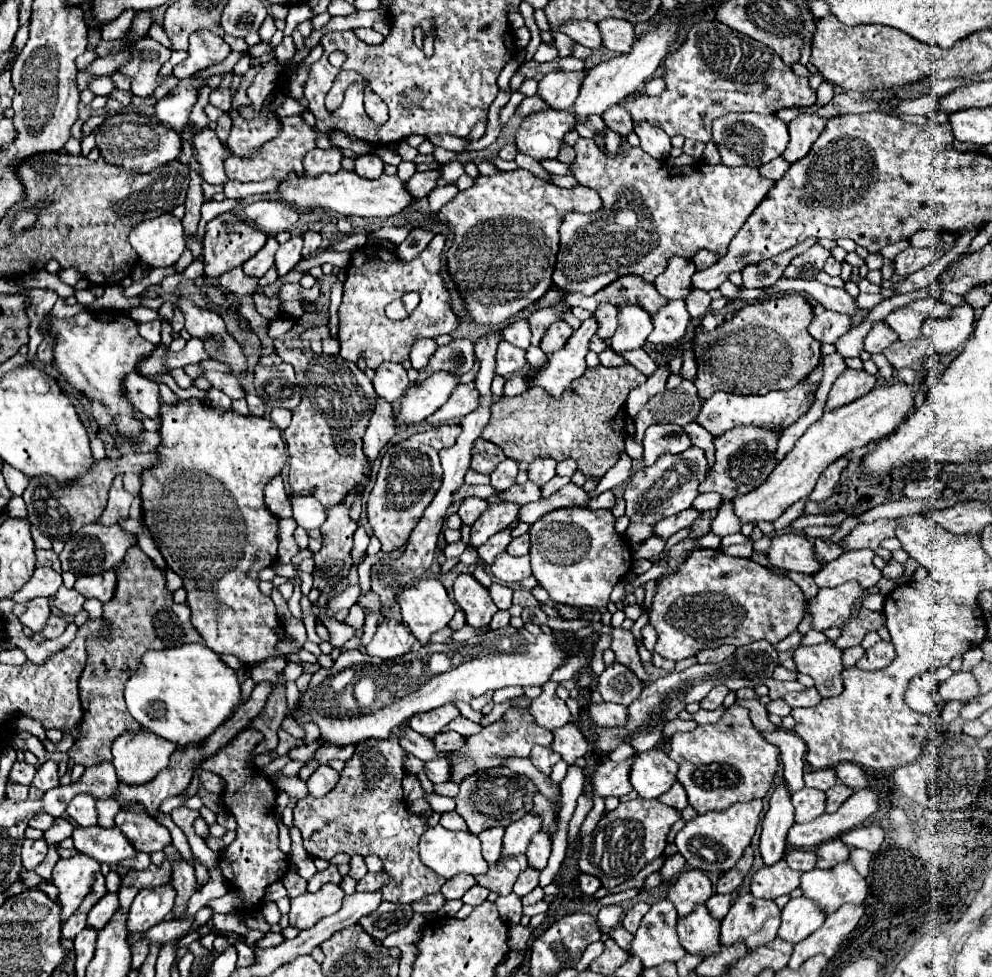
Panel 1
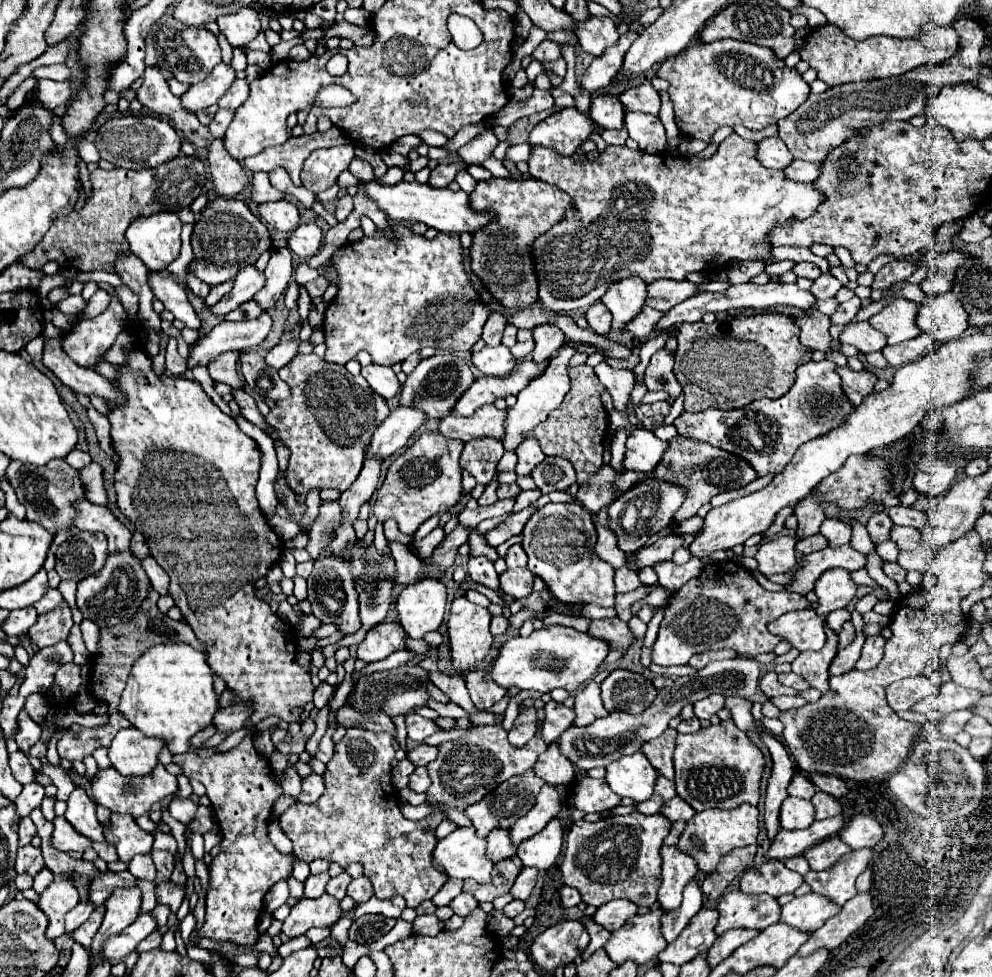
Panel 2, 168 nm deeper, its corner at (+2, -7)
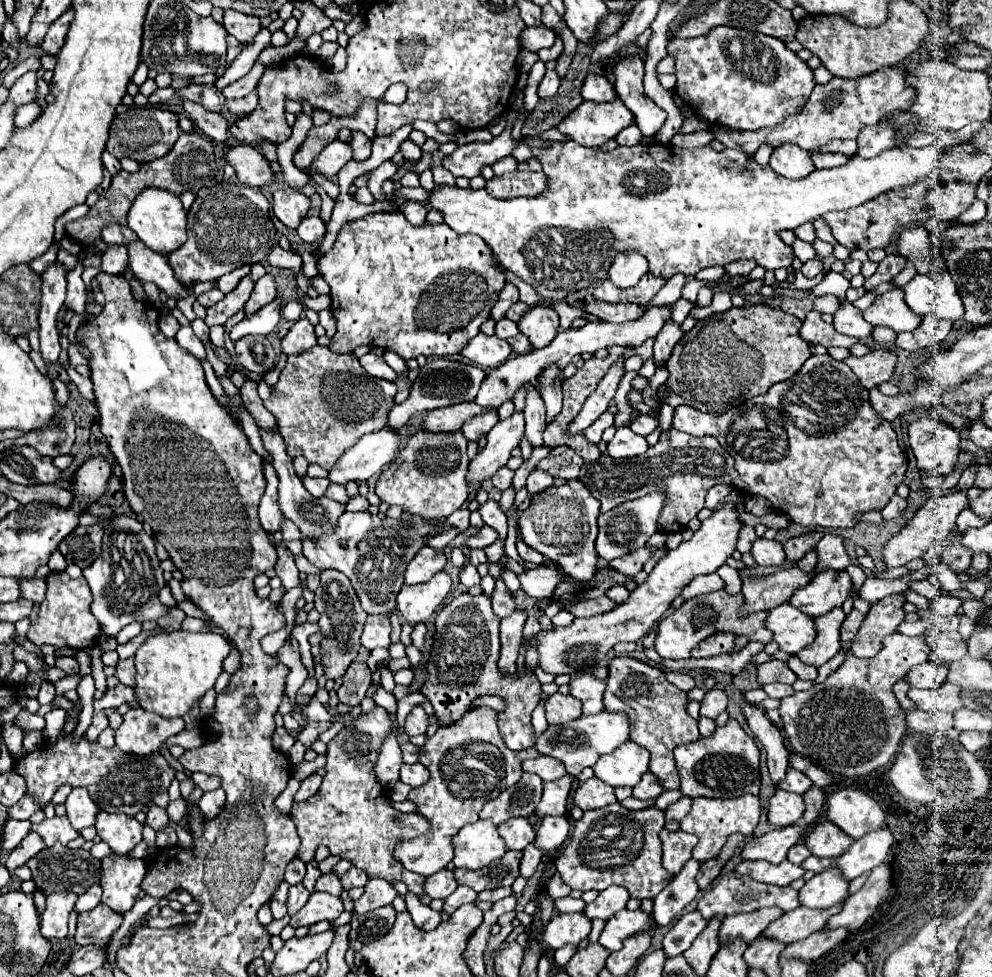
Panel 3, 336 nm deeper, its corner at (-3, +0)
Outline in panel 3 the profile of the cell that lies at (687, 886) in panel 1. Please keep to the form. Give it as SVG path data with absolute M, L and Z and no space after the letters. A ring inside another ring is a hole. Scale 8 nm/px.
M662 831L660 833L662 839L662 865L670 875L678 875L678 871L684 867L684 863L688 859L692 859L692 849L698 843L696 835L684 833L684 831Z

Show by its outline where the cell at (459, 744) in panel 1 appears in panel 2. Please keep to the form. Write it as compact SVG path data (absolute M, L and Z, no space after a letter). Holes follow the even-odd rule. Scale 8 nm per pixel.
M417 744L407 754L409 762L413 762L415 766L425 766L425 764L433 762L435 756L437 756L437 746L427 746L427 744Z

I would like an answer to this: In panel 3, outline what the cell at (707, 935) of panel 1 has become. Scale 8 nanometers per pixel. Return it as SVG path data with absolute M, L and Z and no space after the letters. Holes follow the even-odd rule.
M690 859L682 871L672 877L670 885L654 899L654 919L658 925L670 925L676 915L680 915L700 893L696 885L700 863L696 859Z

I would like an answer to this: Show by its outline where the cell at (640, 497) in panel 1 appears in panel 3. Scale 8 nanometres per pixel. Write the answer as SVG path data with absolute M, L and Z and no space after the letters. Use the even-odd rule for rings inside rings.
M660 491L644 495L640 499L634 499L630 503L622 503L622 507L614 507L614 511L606 511L598 515L598 539L596 539L596 551L598 557L602 557L604 561L612 561L616 557L622 557L638 547L644 547L646 541L658 531L658 515L662 511L662 507L666 505L666 495L662 495Z

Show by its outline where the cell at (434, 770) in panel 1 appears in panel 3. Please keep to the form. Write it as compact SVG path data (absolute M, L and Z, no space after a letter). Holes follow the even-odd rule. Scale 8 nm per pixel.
M420 763L402 765L402 769L400 769L400 781L408 783L410 787L420 787L422 783L426 783L428 777L430 777L430 773Z

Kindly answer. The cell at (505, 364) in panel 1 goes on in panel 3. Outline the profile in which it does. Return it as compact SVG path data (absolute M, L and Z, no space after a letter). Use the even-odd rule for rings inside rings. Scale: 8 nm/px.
M478 333L474 339L470 339L460 353L478 367L498 367L512 355L506 339L500 339L496 335L488 337L484 333Z

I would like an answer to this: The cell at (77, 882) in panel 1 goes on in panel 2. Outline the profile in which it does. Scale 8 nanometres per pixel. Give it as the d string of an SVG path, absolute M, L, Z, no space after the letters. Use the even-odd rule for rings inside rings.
M53 880L49 888L41 894L37 906L49 918L45 936L55 940L65 934L65 914L79 902L77 888L69 880Z

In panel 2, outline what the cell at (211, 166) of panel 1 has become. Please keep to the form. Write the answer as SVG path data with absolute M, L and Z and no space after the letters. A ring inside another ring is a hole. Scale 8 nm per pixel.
M215 140L209 146L209 168L213 174L215 190L221 196L237 196L243 188L251 186L251 178L247 170L225 150L221 140Z

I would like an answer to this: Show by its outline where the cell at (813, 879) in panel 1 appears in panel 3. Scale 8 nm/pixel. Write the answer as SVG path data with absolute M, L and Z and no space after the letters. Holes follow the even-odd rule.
M876 829L862 839L854 841L854 845L840 857L836 859L818 859L810 855L804 863L802 869L810 869L814 873L822 873L826 869L840 869L842 877L846 881L856 879L858 875L872 871L872 867L880 865L892 847L892 833L888 829Z

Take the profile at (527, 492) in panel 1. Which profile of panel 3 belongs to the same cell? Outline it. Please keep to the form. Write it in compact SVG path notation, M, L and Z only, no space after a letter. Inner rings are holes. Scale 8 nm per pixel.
M502 467L502 471L498 471L498 475L492 477L492 483L496 489L506 491L512 485L512 477L514 477L514 471L510 471L508 467Z

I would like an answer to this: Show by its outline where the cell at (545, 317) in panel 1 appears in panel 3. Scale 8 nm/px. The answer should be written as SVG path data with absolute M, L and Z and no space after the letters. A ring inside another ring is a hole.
M522 333L516 335L516 337L510 337L508 343L510 343L510 347L512 347L512 351L514 351L516 355L522 355L522 353L526 353L526 351L532 351L530 339L526 339L526 335L522 335Z

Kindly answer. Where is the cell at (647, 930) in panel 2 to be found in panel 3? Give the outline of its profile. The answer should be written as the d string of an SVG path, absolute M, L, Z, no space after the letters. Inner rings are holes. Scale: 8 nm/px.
M642 909L638 911L618 911L618 915L612 915L606 921L606 927L600 935L600 945L606 947L608 951L620 951L624 939L630 935L638 935L642 931L652 931L658 925L654 923L654 917Z

